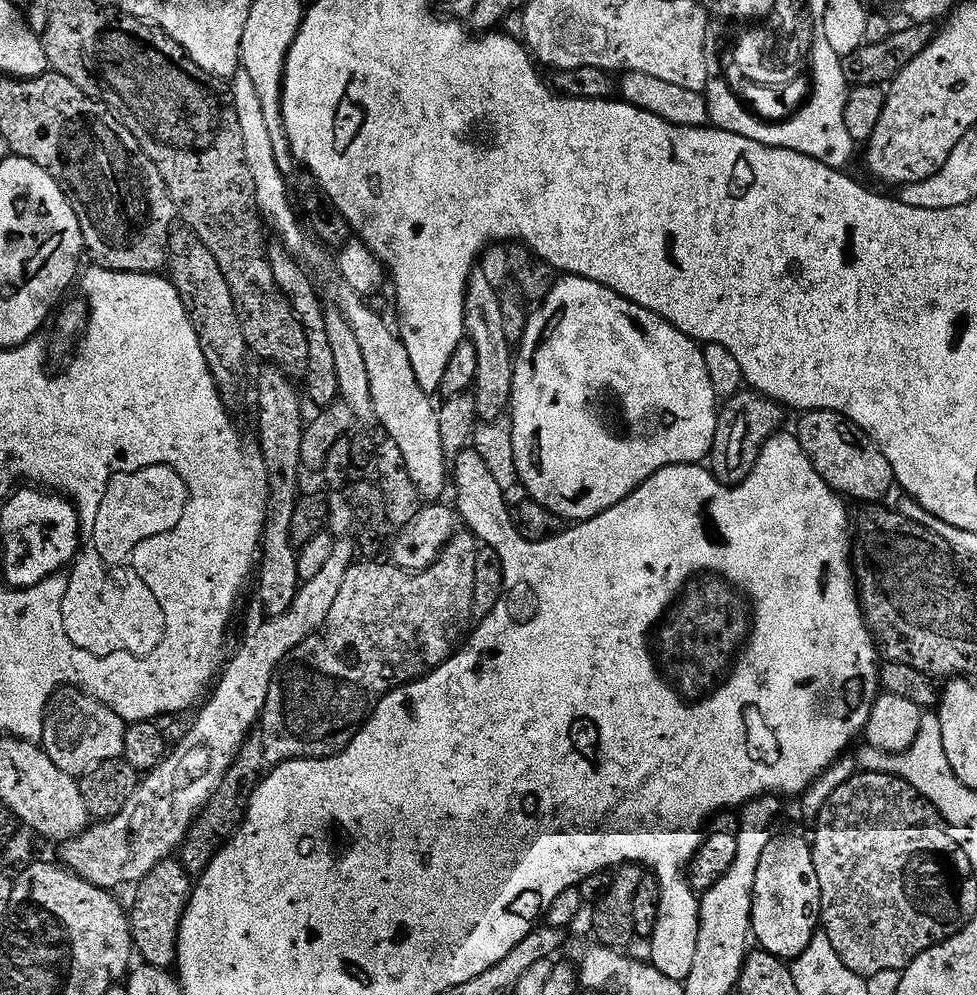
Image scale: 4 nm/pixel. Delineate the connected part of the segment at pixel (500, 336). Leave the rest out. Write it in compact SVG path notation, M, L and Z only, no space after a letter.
M480 270L470 274L464 307L464 330L478 354L478 374L474 385L476 415L486 424L497 423L503 417L500 415L509 411L516 369L514 348L508 345L508 328L504 325L504 304L500 297L501 293L490 286L486 275Z

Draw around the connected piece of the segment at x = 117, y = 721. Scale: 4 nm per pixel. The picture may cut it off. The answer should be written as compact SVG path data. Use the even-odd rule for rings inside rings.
M61 686L50 698L44 715L44 753L66 774L79 777L101 764L103 760L116 760L124 755L124 729L126 722L108 704L91 696L83 688Z

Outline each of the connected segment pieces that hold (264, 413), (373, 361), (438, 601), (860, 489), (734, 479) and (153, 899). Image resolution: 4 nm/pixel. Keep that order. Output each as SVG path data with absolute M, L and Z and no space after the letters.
M265 367L265 372L260 376L260 444L258 451L264 459L268 470L268 513L264 519L262 533L262 551L258 556L258 574L260 570L260 604L264 607L264 616L273 618L286 614L294 606L294 600L301 586L298 574L297 545L290 538L290 521L294 519L294 506L300 501L300 474L302 474L302 440L306 429L304 408L300 405L300 396L291 379L285 376L279 368Z
M348 287L340 288L340 301L338 301L338 307L343 312L344 317L350 322L350 326L354 330L354 334L358 338L358 346L362 346L362 358L366 358L366 374L370 374L370 394L372 395L372 401L374 402L374 410L376 411L376 420L378 424L381 424L385 428L387 435L394 441L398 442L398 450L402 450L402 458L406 458L406 470L410 470L410 478L414 478L414 486L418 486L421 497L428 502L436 502L441 499L440 496L444 492L444 487L449 487L450 484L450 460L449 457L445 456L442 450L442 433L438 431L438 408L434 403L432 405L433 397L429 393L422 390L422 386L418 386L418 378L414 378L414 366L410 366L410 354L406 354L406 346L403 340L400 339L399 335L395 331L392 332L388 329L388 324L375 312L372 308L367 308L365 297L360 296L354 290Z
M460 530L442 553L444 573L441 576L436 570L409 574L403 570L387 572L372 564L353 563L342 582L342 590L338 590L338 599L330 609L322 635L307 644L299 644L280 663L270 682L270 694L266 698L262 717L262 747L264 759L269 765L275 766L297 758L329 755L333 751L332 743L343 732L351 733L359 729L388 692L399 688L401 684L407 684L409 680L419 680L421 676L447 662L473 623L477 551L476 537L467 530Z
M805 412L799 419L800 425L794 428L796 439L810 458L814 470L818 470L821 478L841 496L849 501L880 502L894 488L892 467L890 462L886 462L882 450L841 412Z
M742 390L723 401L716 417L716 437L712 443L710 471L729 486L741 484L754 470L766 442L781 431L785 409L768 396L755 390Z
M169 858L154 866L144 880L136 884L137 896L130 908L132 943L139 959L146 964L171 969L176 962L180 923L194 884L179 859Z

